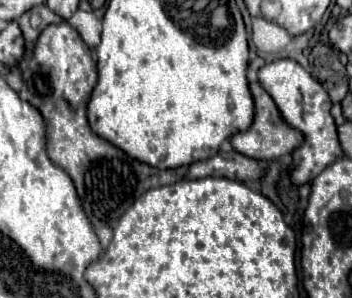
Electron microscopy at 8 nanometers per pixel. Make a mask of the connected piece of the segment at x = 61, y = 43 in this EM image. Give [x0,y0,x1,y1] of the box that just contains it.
[19,23,165,229]

